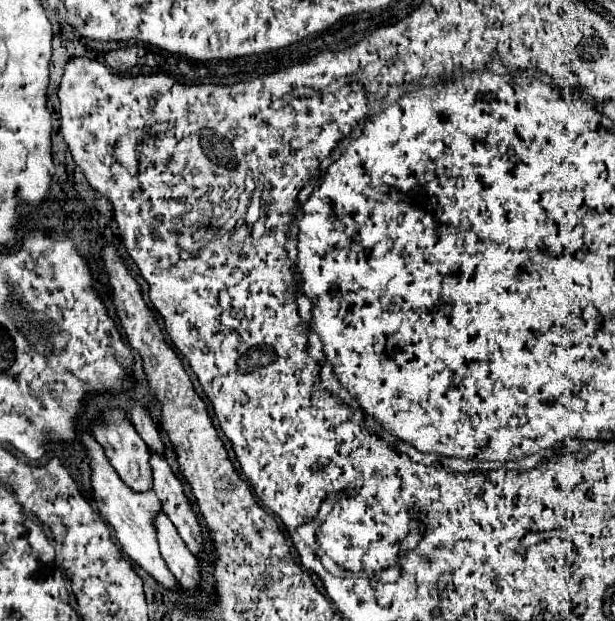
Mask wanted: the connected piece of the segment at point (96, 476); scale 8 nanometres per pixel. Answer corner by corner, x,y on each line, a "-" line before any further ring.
82,432
80,434
80,442
86,450
88,456
88,464
92,468
90,480
92,480
92,490
94,490
94,500
96,500
96,508
100,512
100,516
116,530
116,538
122,546
122,552
126,556
130,556
138,566
142,566
148,574
152,574
164,588
174,588
178,582
176,578
170,574
170,570
166,568
160,552
158,552
158,542
156,542
156,534
154,534
154,524
152,518
156,512
162,510
160,500
156,498
156,494
150,490
146,494
138,494
136,490
130,490
122,478
118,478
118,474
114,474
110,460
104,456
102,446
98,446
96,438
90,432

